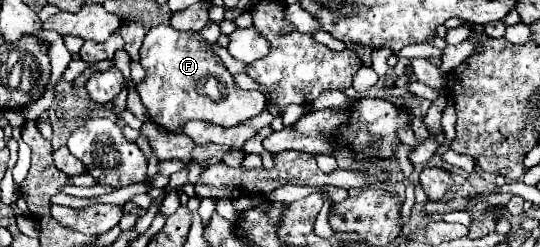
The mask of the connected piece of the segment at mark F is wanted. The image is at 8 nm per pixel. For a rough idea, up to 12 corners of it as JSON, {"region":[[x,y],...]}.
{"region":[[151,28],[137,84],[165,130],[265,106],[199,32]]}

